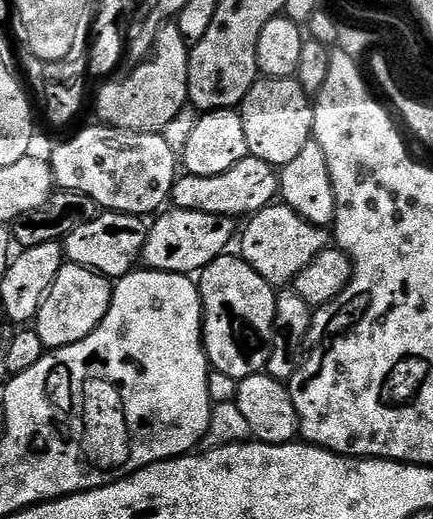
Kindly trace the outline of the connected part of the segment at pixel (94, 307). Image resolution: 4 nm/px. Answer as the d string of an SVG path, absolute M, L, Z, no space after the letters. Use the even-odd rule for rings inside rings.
M66 263L61 266L59 275L45 296L41 310L35 318L35 328L39 339L43 339L46 350L62 349L71 343L79 343L87 339L103 323L107 311L113 302L113 285L110 278L93 269L85 269L82 265Z

